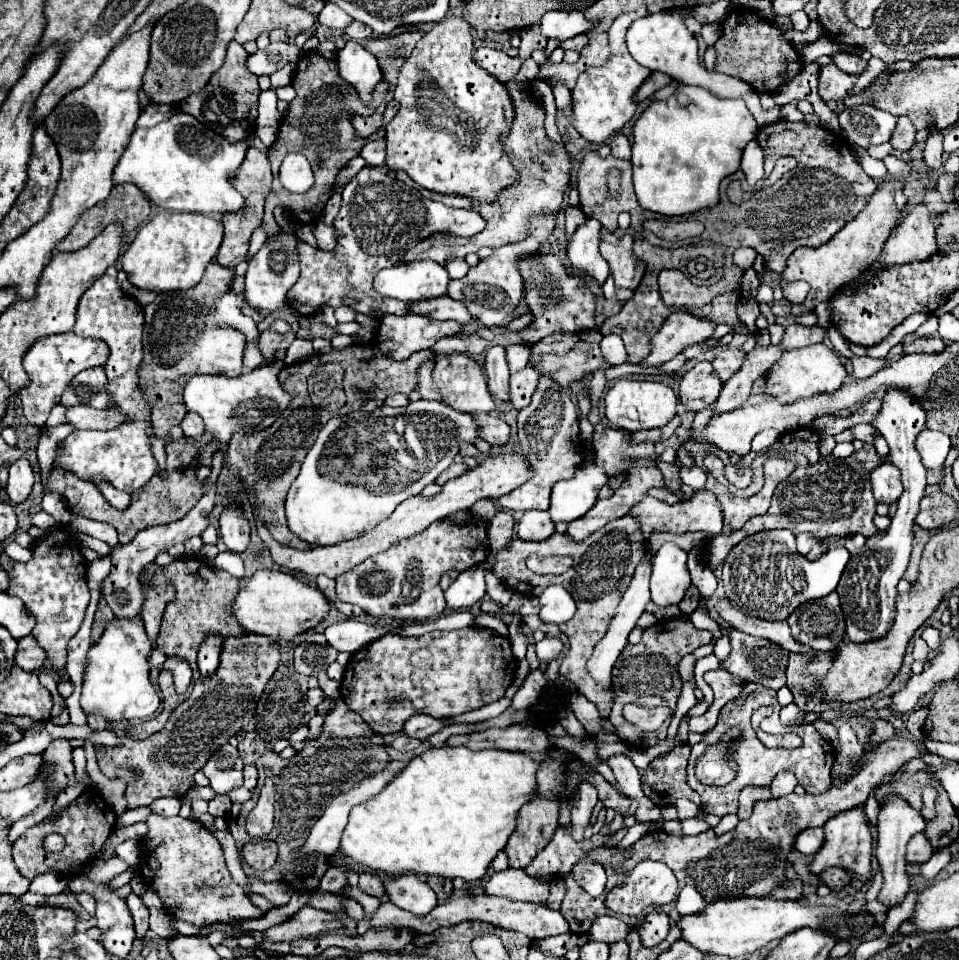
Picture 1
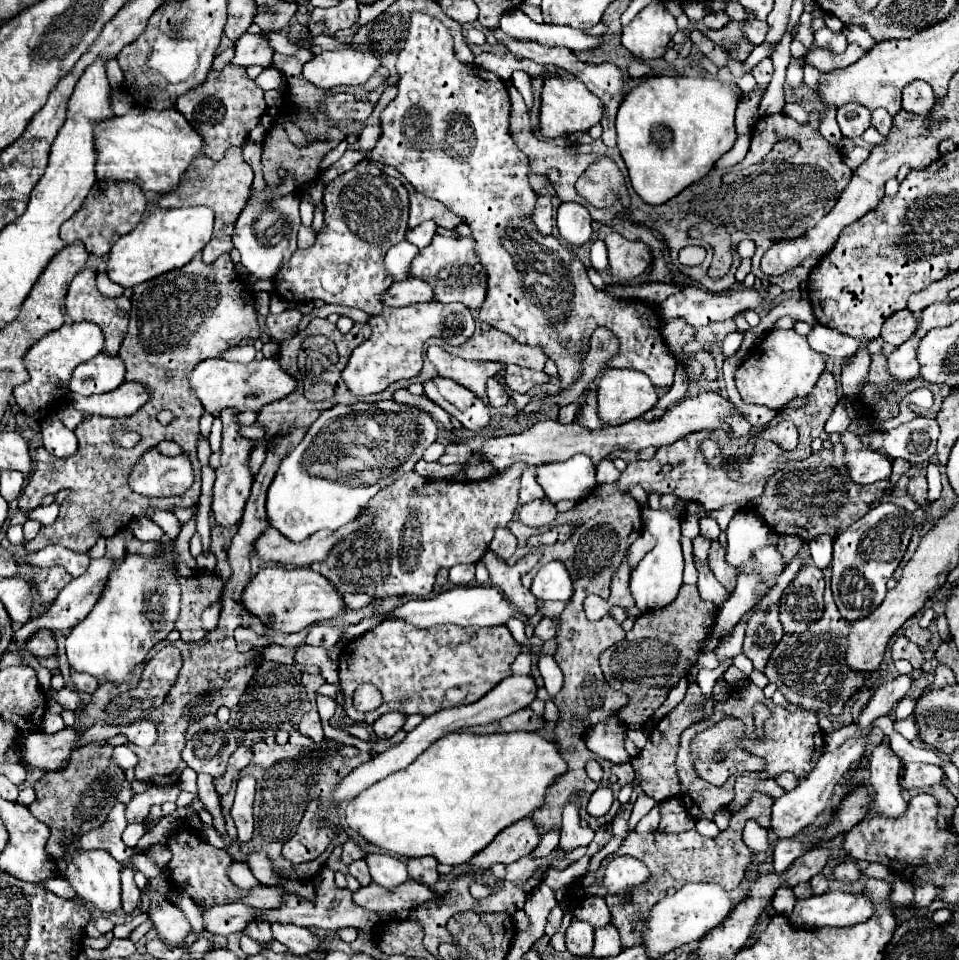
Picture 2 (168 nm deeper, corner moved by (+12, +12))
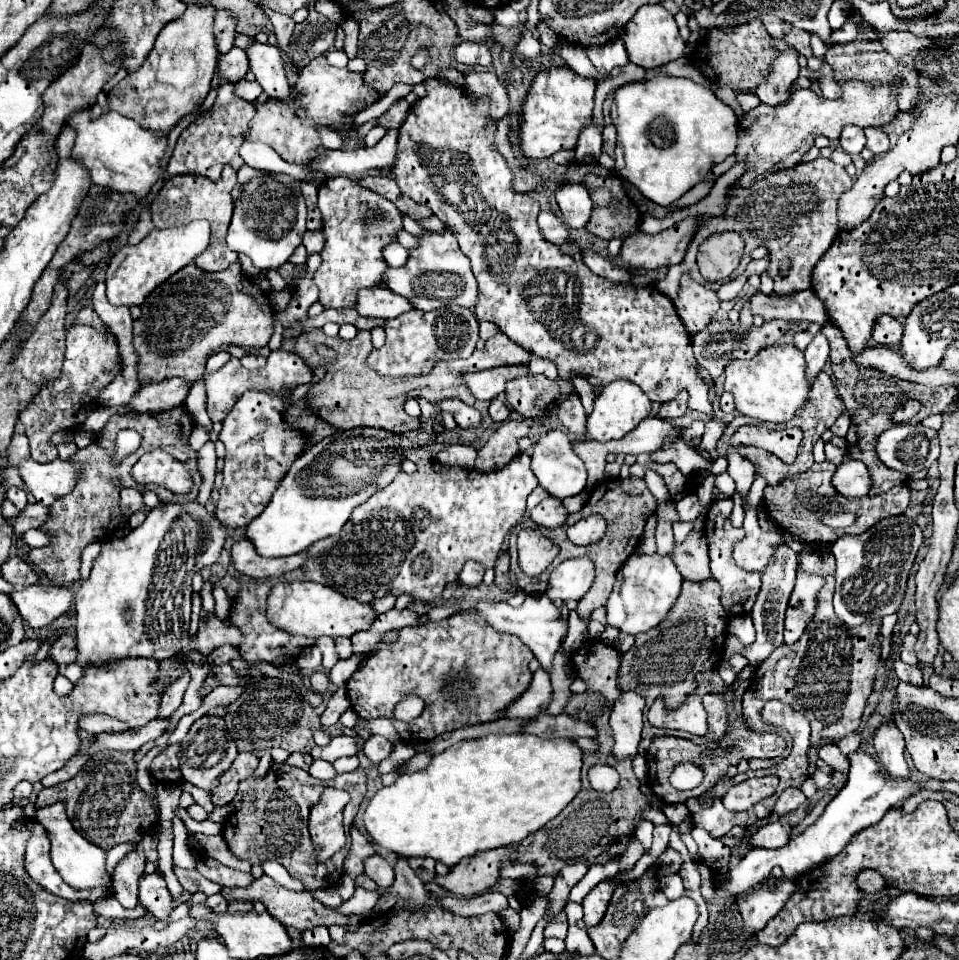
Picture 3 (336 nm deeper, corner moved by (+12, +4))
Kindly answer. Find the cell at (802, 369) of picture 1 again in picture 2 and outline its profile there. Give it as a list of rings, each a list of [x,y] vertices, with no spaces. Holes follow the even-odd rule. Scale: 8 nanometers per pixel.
[[[776,328],[758,342],[748,358],[740,362],[734,372],[734,382],[746,404],[760,404],[768,406],[770,410],[782,410],[794,398],[808,396],[816,386],[822,370],[824,356],[808,346],[806,336],[800,336],[794,330]]]

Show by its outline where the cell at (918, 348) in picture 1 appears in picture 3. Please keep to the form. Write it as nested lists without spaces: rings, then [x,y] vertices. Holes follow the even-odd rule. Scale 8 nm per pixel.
[[[882,316],[878,318],[876,326],[874,326],[874,334],[872,338],[882,344],[882,346],[888,346],[888,348],[896,348],[900,344],[900,338],[902,338],[902,332],[904,332],[904,326],[892,318],[892,316]]]

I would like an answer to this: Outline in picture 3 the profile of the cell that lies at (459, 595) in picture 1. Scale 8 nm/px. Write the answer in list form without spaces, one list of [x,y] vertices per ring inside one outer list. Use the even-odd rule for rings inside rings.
[[[466,562],[460,576],[458,576],[458,582],[462,586],[468,586],[468,588],[474,588],[478,584],[482,584],[482,576],[484,576],[484,568],[478,566],[478,562]]]

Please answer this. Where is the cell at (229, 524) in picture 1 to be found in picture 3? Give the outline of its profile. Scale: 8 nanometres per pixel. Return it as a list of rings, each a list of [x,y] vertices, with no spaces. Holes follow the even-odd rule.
[[[246,392],[224,418],[218,436],[226,446],[226,456],[216,518],[226,528],[246,528],[266,508],[292,462],[304,452],[304,438],[284,424],[282,398],[266,392]]]

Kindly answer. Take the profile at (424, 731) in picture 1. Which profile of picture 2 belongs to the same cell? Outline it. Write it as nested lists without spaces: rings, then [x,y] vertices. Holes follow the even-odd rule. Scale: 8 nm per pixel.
[[[390,712],[390,714],[384,714],[382,718],[378,718],[374,724],[372,724],[372,730],[374,734],[382,740],[382,738],[390,738],[394,736],[402,724],[404,724],[406,716],[404,714],[396,714],[396,712]]]

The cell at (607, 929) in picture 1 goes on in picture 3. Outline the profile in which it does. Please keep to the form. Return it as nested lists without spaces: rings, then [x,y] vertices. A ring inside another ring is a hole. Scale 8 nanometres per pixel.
[[[608,878],[608,880],[600,882],[598,886],[594,886],[588,892],[588,896],[582,900],[582,906],[584,906],[584,924],[586,926],[592,928],[592,926],[596,926],[602,920],[614,890],[616,890],[614,878]]]

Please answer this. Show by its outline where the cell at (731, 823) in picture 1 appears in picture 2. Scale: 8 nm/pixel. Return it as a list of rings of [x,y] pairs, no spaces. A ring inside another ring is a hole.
[[[698,820],[696,822],[696,830],[702,834],[702,836],[708,836],[708,838],[716,838],[720,834],[718,826],[712,822],[712,820]]]

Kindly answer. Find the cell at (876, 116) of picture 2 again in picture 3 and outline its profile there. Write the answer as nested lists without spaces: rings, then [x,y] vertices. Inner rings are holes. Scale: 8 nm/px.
[[[868,126],[868,128],[864,128],[864,134],[866,134],[866,140],[868,140],[866,148],[870,148],[874,154],[882,154],[882,152],[886,152],[890,148],[888,136],[880,128]]]

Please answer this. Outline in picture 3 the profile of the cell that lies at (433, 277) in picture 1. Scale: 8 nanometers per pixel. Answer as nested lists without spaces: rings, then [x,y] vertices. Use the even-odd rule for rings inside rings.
[[[392,242],[384,250],[384,260],[388,262],[388,266],[400,268],[400,266],[404,266],[408,262],[408,250],[404,246],[400,246],[398,242]]]

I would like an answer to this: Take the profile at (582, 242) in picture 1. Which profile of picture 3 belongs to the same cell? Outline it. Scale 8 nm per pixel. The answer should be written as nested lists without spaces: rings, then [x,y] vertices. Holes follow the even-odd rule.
[[[578,184],[560,186],[556,192],[556,202],[560,206],[560,212],[568,230],[586,228],[592,212],[592,200],[588,198],[588,192],[584,186],[578,186]]]

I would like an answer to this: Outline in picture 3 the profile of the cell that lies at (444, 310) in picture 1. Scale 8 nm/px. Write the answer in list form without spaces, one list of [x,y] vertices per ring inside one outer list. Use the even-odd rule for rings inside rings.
[[[370,288],[362,290],[358,294],[358,306],[356,310],[366,318],[396,318],[408,310],[412,310],[408,298],[402,298],[400,294],[394,294],[386,288]]]

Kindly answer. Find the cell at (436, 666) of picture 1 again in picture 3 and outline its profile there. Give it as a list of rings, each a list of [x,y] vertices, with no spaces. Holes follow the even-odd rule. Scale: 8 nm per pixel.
[[[462,614],[450,616],[442,622],[426,622],[418,626],[406,626],[398,630],[396,642],[382,642],[382,646],[364,658],[362,666],[350,676],[346,684],[346,692],[354,712],[360,718],[392,718],[394,706],[404,696],[420,696],[426,706],[424,712],[410,724],[394,720],[394,726],[404,742],[428,742],[444,732],[452,732],[462,726],[482,724],[496,720],[498,710],[512,702],[526,686],[530,684],[528,662],[534,658],[532,650],[522,644],[522,640],[514,634],[500,634],[490,630],[486,622],[478,622],[478,618],[462,618]]]

